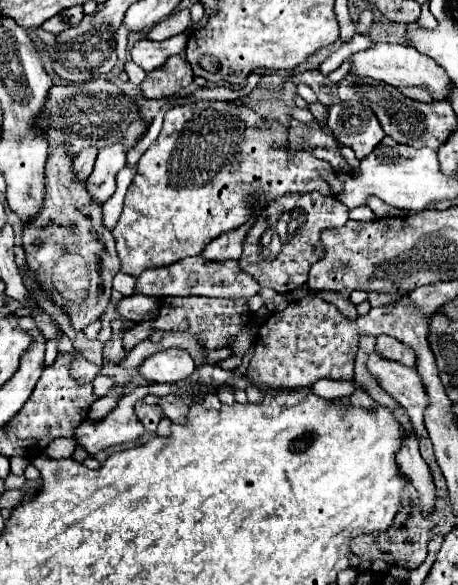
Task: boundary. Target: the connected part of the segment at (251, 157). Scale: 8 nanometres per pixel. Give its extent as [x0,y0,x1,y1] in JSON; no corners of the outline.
[112,100,340,276]

